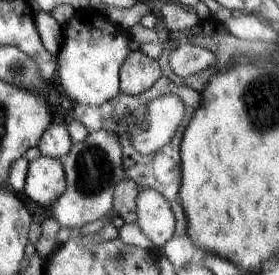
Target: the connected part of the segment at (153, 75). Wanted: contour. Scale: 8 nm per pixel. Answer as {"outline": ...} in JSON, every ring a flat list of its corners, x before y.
{"outline":[[131,51,119,72,121,93,136,97,151,88,161,77,157,59,150,58,141,51]]}

